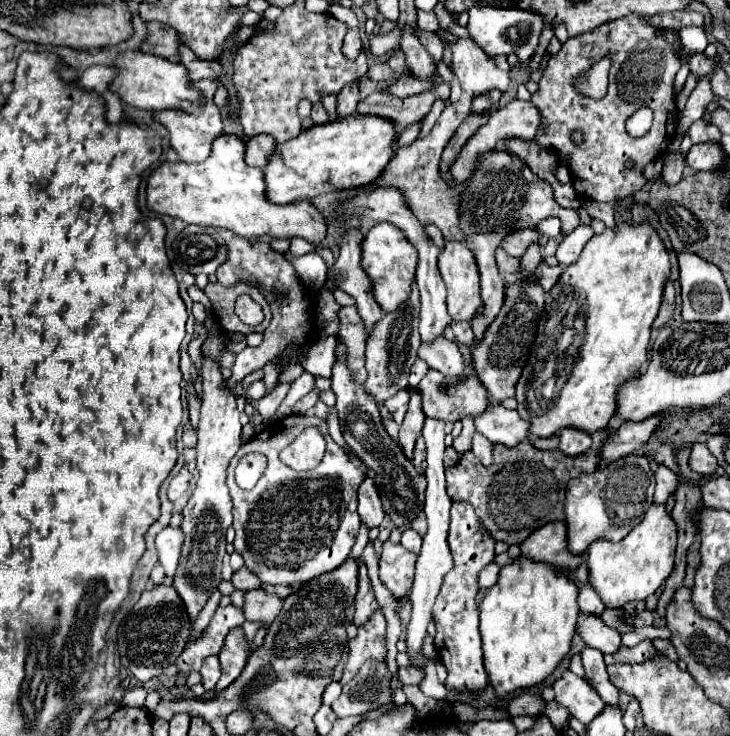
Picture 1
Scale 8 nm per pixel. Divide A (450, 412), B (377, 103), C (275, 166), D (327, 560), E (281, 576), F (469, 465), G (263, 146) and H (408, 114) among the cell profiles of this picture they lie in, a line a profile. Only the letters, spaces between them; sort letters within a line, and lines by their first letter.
A
B H
C
D E
F
G

